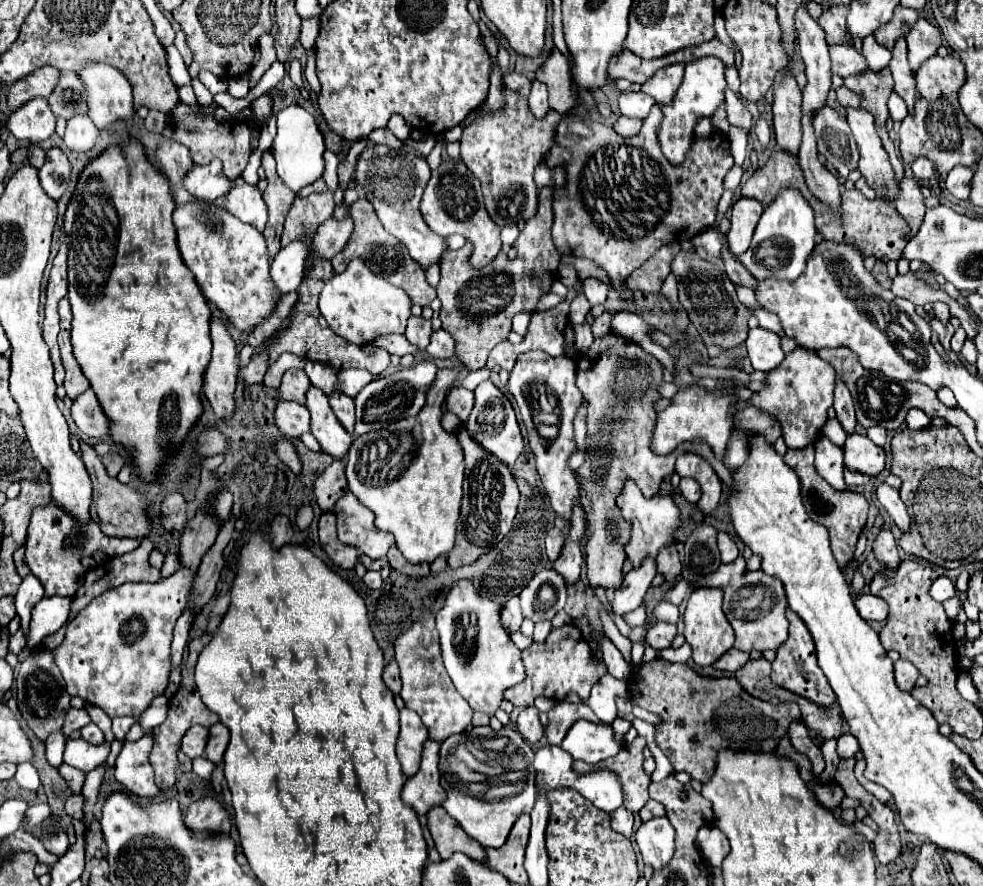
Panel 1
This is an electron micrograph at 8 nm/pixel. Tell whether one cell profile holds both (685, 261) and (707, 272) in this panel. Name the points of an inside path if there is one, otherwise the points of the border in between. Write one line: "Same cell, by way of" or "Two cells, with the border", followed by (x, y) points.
Same cell, by way of (696, 265)

